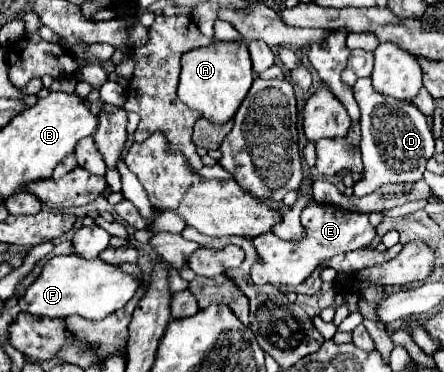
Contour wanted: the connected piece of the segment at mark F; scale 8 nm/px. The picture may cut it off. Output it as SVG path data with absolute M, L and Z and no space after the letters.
M54 256L46 262L40 278L28 288L18 306L34 316L66 318L78 314L86 320L102 320L108 314L120 310L138 290L140 280L132 274L124 274L120 266L106 264L100 258L86 260L80 256Z

